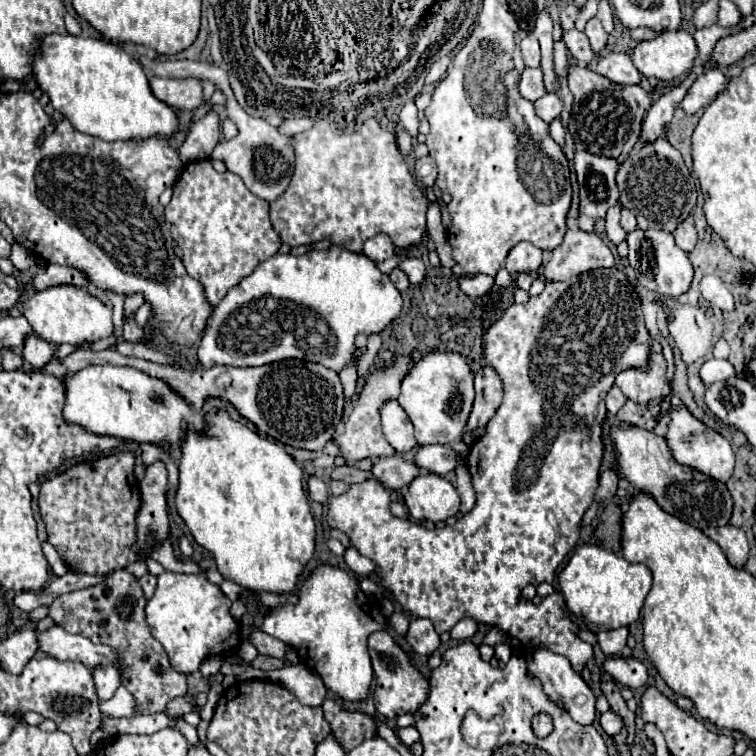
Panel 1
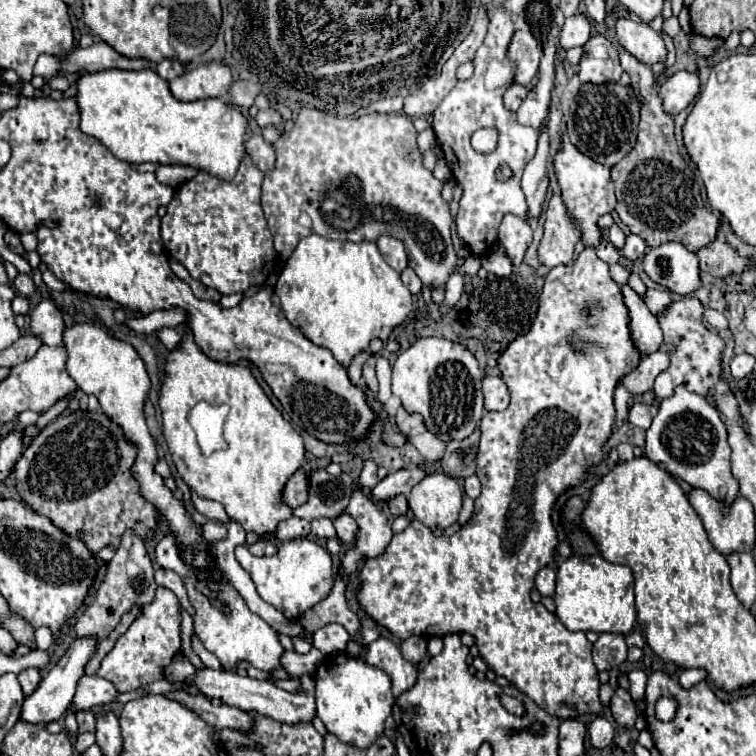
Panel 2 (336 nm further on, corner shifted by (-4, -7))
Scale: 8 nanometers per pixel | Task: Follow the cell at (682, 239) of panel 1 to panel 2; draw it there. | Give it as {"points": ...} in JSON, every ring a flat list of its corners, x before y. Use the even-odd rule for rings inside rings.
{"points":[[718,239,704,245,696,255,700,261,700,271,706,271,714,277,726,277,746,267,746,261,738,257,738,253,728,243]]}

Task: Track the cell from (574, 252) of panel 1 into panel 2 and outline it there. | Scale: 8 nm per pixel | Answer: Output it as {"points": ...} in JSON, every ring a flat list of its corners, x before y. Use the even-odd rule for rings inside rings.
{"points":[[558,193,552,195,546,211,546,223,544,223,544,237,538,247,540,263,548,269,558,265,572,265,574,263,574,247,580,241,580,227,576,227,576,221,572,215,568,215,568,209,564,207,564,201]]}

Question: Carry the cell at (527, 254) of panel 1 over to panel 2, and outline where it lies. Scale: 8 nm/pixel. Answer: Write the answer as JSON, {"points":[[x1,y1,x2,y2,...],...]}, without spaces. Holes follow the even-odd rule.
{"points":[[506,215,500,225,500,243,506,251,506,257,518,267,524,261,526,249,532,243,532,229,526,221,514,215]]}

